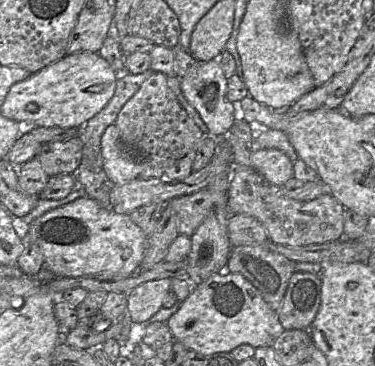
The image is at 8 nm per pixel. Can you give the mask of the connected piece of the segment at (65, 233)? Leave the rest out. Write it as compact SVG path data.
M88 196L46 212L33 220L27 230L41 249L43 269L56 277L99 273L128 277L140 268L148 238L128 214L104 208Z

